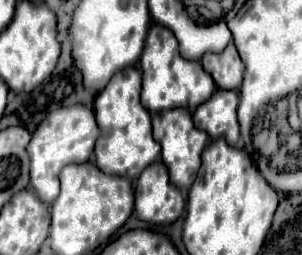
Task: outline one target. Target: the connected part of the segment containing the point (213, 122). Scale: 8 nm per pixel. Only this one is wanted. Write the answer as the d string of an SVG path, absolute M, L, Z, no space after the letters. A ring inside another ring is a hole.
M218 88L210 100L202 102L194 112L194 124L208 132L210 138L224 138L230 146L238 144L240 128L236 120L238 94L234 90Z

